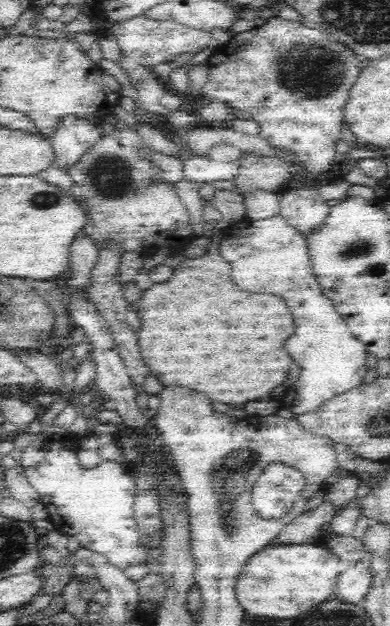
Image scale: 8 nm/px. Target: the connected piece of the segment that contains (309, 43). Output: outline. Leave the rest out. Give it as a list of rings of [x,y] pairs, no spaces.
[[[272,16],[263,24],[257,22],[254,29],[232,35],[228,43],[218,46],[207,60],[209,78],[203,87],[204,95],[211,101],[220,101],[233,108],[232,119],[254,119],[259,125],[259,136],[282,151],[289,151],[295,158],[290,164],[298,169],[296,185],[280,192],[279,216],[304,238],[324,223],[330,204],[308,181],[326,175],[342,163],[336,159],[336,143],[342,137],[343,110],[349,91],[356,83],[365,61],[356,52],[338,43],[329,33],[309,29],[304,24]]]

